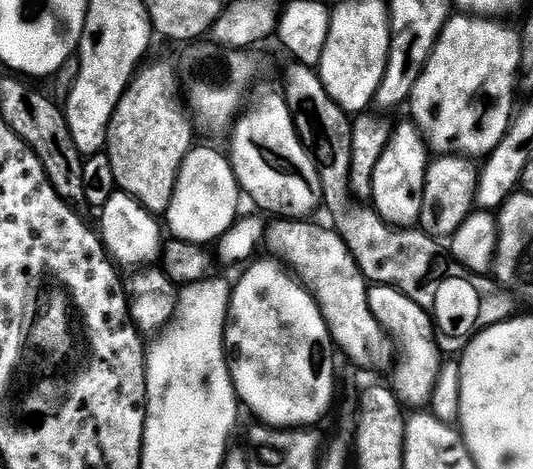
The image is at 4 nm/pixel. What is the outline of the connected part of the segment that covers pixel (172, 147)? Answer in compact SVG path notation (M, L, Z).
M155 64L152 68L143 66L138 69L137 75L127 85L121 102L117 102L117 110L111 115L107 127L107 147L105 154L109 163L113 165L113 178L118 191L129 194L143 209L152 214L166 213L171 205L173 190L177 186L177 178L185 158L193 147L193 126L188 115L177 105L177 80L167 68Z

